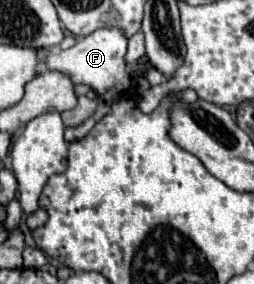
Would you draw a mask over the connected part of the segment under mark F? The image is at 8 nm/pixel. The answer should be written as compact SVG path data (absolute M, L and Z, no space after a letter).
M116 27L114 29L96 29L96 33L82 37L72 49L46 55L44 63L52 71L70 75L74 83L90 85L98 95L110 87L116 87L118 91L128 91L132 87L132 79L128 79L128 75L122 73L122 67L126 65L126 61L124 61L126 49L128 49L128 37L124 35L122 29L116 29Z

